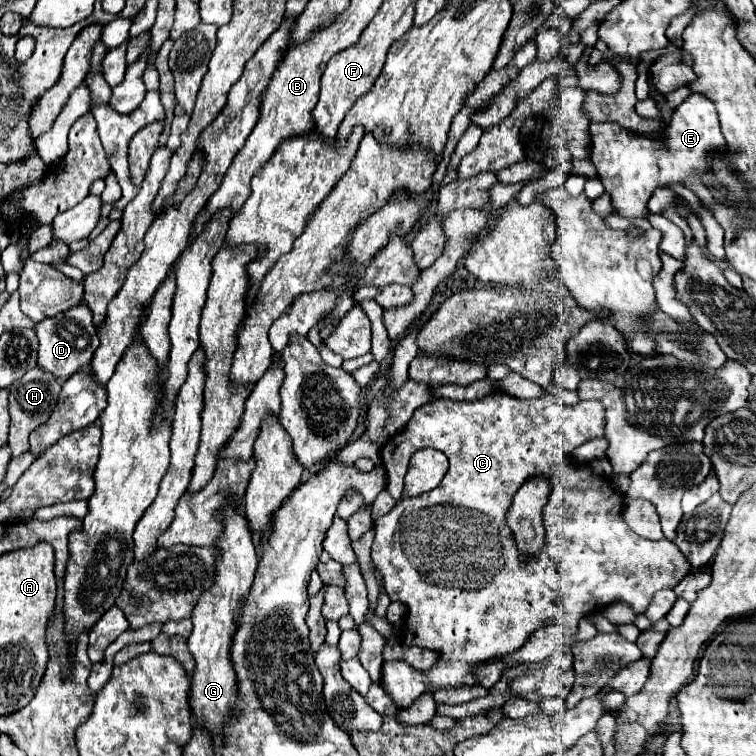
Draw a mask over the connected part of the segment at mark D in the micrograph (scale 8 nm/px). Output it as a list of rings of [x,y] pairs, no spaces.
[[[84,303],[66,313],[60,313],[56,317],[48,317],[46,321],[40,321],[36,325],[36,333],[40,339],[38,367],[42,367],[46,373],[54,375],[60,381],[66,381],[76,371],[90,365],[90,361],[94,357],[94,349],[98,349],[98,345],[100,345],[98,333],[92,323],[92,313]]]

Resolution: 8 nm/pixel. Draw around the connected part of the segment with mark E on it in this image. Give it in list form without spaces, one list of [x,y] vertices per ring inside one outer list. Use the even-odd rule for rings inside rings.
[[[692,93],[672,115],[666,127],[666,137],[660,141],[626,131],[618,123],[590,125],[592,149],[590,159],[606,191],[612,197],[612,205],[624,217],[646,217],[646,203],[656,187],[680,183],[684,177],[702,177],[708,171],[710,151],[724,149],[722,131],[718,125],[718,115],[714,113],[714,103],[698,93]]]

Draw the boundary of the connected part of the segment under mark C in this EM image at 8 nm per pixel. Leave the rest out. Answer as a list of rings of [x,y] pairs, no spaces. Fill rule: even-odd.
[[[496,391],[496,393],[490,393],[478,401],[450,401],[450,399],[434,399],[430,405],[422,405],[422,409],[416,409],[412,419],[406,423],[406,427],[396,433],[394,437],[390,437],[382,449],[380,449],[380,457],[382,457],[382,463],[384,463],[384,469],[386,469],[386,491],[396,497],[396,507],[386,513],[384,517],[380,517],[376,523],[374,523],[374,531],[376,531],[376,537],[374,537],[374,543],[372,543],[372,563],[376,565],[378,573],[382,575],[382,583],[384,583],[384,589],[388,593],[388,597],[392,601],[398,601],[398,603],[404,603],[406,609],[408,609],[408,615],[406,615],[406,623],[404,627],[400,629],[400,643],[404,645],[416,645],[416,647],[424,647],[424,649],[434,649],[434,651],[440,651],[440,659],[436,661],[433,667],[428,672],[416,671],[406,662],[403,661],[387,661],[382,665],[382,679],[380,679],[380,685],[382,689],[386,691],[386,695],[392,699],[392,703],[398,707],[398,709],[406,709],[410,707],[420,695],[424,693],[436,693],[438,689],[444,689],[444,687],[472,687],[472,685],[478,685],[476,677],[474,677],[474,669],[476,665],[480,663],[488,663],[492,659],[502,659],[514,651],[518,651],[526,639],[530,637],[530,633],[534,633],[536,629],[544,627],[544,625],[550,625],[550,623],[568,623],[570,627],[578,627],[578,621],[592,613],[592,611],[602,611],[604,607],[608,607],[610,603],[618,603],[618,601],[624,601],[632,607],[632,611],[636,615],[644,613],[646,611],[646,605],[650,605],[650,599],[656,591],[662,591],[662,589],[674,589],[686,575],[692,573],[692,565],[690,561],[684,557],[684,553],[668,539],[660,539],[660,541],[650,541],[650,539],[644,539],[644,537],[638,537],[628,525],[626,521],[622,521],[622,501],[626,501],[626,497],[602,475],[596,475],[594,469],[588,465],[588,463],[582,463],[578,465],[574,461],[574,455],[572,455],[572,449],[576,449],[578,445],[590,441],[590,439],[598,439],[598,437],[604,437],[604,425],[606,425],[606,419],[604,419],[604,405],[600,401],[578,401],[576,405],[568,407],[564,403],[560,403],[554,395],[546,393],[542,397],[536,397],[536,399],[530,399],[530,401],[522,401],[518,397],[510,397],[508,393],[502,393],[502,391]],[[426,447],[432,447],[432,449],[438,449],[442,451],[448,461],[450,461],[450,469],[448,473],[444,475],[442,483],[424,493],[424,495],[418,495],[418,497],[410,497],[410,499],[402,499],[402,487],[404,487],[404,475],[408,471],[408,461],[410,457],[414,455],[414,451],[418,449],[426,449]],[[564,455],[564,462],[554,465],[556,463],[556,457],[562,457]],[[534,475],[542,475],[546,477],[551,484],[551,491],[548,497],[548,503],[544,507],[544,527],[546,527],[546,545],[548,545],[548,559],[552,561],[554,569],[530,569],[530,559],[524,559],[520,557],[520,553],[516,551],[516,543],[512,539],[512,533],[506,525],[506,513],[510,509],[510,501],[514,497],[514,493],[522,487],[522,483]]]

